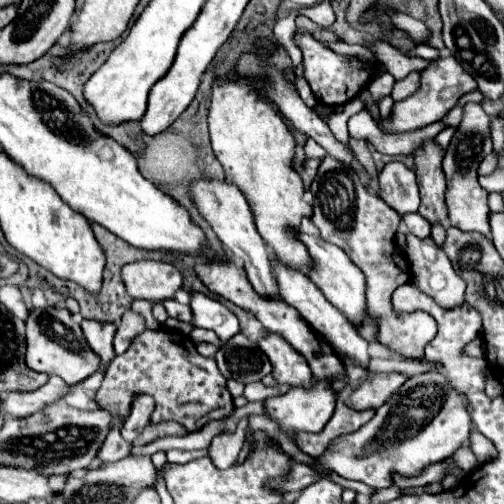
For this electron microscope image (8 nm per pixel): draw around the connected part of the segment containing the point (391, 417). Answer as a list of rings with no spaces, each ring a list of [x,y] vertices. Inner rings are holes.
[[[438,372],[416,374],[378,408],[376,416],[360,432],[334,440],[318,462],[322,470],[334,470],[342,478],[358,480],[372,488],[388,488],[392,486],[392,474],[416,476],[428,464],[452,456],[468,442],[472,418],[466,406],[468,398],[454,390],[446,376]]]

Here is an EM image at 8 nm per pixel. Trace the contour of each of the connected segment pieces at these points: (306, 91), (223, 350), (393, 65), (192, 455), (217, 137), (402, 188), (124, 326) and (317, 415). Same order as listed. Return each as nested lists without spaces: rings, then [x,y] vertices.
[[[298,76],[298,78],[296,78],[296,88],[300,90],[300,96],[302,96],[303,102],[306,102],[306,106],[312,108],[316,104],[316,98],[308,82]]]
[[[242,332],[224,342],[214,358],[226,378],[240,380],[242,384],[258,382],[272,370],[264,352]]]
[[[376,40],[372,52],[376,54],[376,58],[386,66],[386,70],[390,70],[394,74],[395,80],[402,80],[406,77],[408,72],[414,70],[424,70],[432,60],[424,60],[424,58],[410,58],[410,56],[404,56],[400,50],[396,50],[394,46],[382,42],[382,40]]]
[[[206,448],[204,450],[192,450],[192,452],[184,452],[184,450],[168,450],[166,452],[168,462],[174,462],[174,464],[186,464],[186,462],[202,458],[202,456],[208,456]]]
[[[248,80],[218,82],[214,84],[208,124],[212,148],[226,172],[226,182],[238,186],[246,196],[260,236],[276,260],[292,270],[308,274],[314,260],[296,234],[300,232],[302,218],[310,218],[312,206],[304,202],[302,180],[290,166],[294,156],[294,136],[288,132],[282,114],[276,112],[268,100],[258,96]]]
[[[388,162],[382,168],[378,180],[380,180],[380,196],[400,216],[418,210],[420,196],[414,170],[406,168],[402,162]]]
[[[128,310],[124,316],[122,316],[122,322],[116,330],[116,336],[114,336],[114,352],[116,354],[124,354],[130,346],[130,342],[134,340],[134,336],[138,336],[140,332],[146,330],[146,324],[144,324],[144,318],[132,310]]]
[[[316,382],[312,388],[290,388],[286,394],[270,396],[264,400],[266,416],[276,420],[280,424],[280,430],[288,436],[294,436],[298,432],[320,432],[326,422],[332,418],[334,412],[336,394],[326,382]]]

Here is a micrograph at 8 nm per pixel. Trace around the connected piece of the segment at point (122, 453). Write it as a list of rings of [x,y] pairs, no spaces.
[[[112,428],[110,434],[106,436],[100,452],[98,452],[98,458],[104,460],[104,462],[116,462],[116,460],[122,460],[130,454],[132,450],[132,444],[128,444],[122,434],[120,434],[120,428]]]

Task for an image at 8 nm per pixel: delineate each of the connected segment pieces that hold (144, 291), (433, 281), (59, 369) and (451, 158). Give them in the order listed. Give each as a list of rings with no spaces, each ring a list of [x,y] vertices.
[[[140,260],[122,268],[122,280],[132,298],[168,300],[182,286],[182,274],[168,262]]]
[[[406,234],[406,256],[408,256],[408,262],[410,262],[410,272],[412,272],[412,280],[416,282],[416,286],[426,292],[428,296],[432,296],[442,308],[452,308],[452,306],[458,306],[464,302],[464,288],[466,288],[466,282],[454,272],[448,256],[436,248],[436,244],[430,240],[430,238],[416,238],[412,234]]]
[[[50,306],[46,310],[30,310],[26,318],[26,366],[44,372],[44,374],[56,374],[66,384],[78,384],[90,374],[98,370],[100,358],[88,348],[84,334],[80,330],[80,324],[74,320],[74,316],[66,308]]]
[[[468,102],[464,106],[462,112],[462,122],[456,128],[456,134],[444,154],[444,174],[446,174],[446,182],[448,182],[448,190],[446,190],[446,204],[448,204],[448,218],[450,224],[468,232],[468,230],[476,230],[482,232],[490,238],[490,226],[488,226],[488,204],[486,204],[486,196],[488,192],[478,184],[478,164],[482,162],[484,156],[488,156],[492,152],[492,140],[490,140],[490,116],[482,110],[480,102]]]

